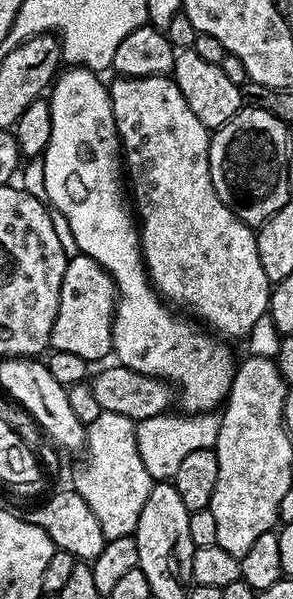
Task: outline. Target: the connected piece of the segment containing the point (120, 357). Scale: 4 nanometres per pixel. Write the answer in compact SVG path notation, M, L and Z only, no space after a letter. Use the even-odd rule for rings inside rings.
M68 71L68 72L72 72L72 73L61 72L59 74L59 76L57 76L55 78L54 84L51 86L51 89L50 89L50 94L52 93L52 97L50 96L50 119L52 120L52 130L50 131L50 143L47 145L47 147L44 148L44 151L42 154L42 160L43 160L44 167L45 167L46 195L48 197L46 201L47 201L47 204L49 206L51 206L52 209L57 209L58 211L60 211L62 213L62 215L64 215L66 217L66 222L68 222L68 224L70 225L70 230L73 232L74 239L77 240L77 247L79 249L79 252L81 254L83 254L83 256L85 256L85 257L89 257L90 259L96 260L96 262L98 262L98 264L103 269L105 269L105 271L107 271L109 275L112 276L112 281L116 285L116 296L117 296L117 298L116 298L116 314L114 315L114 319L112 320L112 343L113 343L112 353L114 354L115 360L117 362L122 363L126 367L130 367L131 369L139 369L139 371L142 375L150 375L151 377L158 378L160 381L170 382L170 384L174 390L175 400L178 402L178 405L179 405L179 401L180 401L180 405L182 407L180 409L183 410L183 412L185 414L190 415L190 414L193 414L194 412L210 413L210 412L219 410L221 408L221 406L223 406L225 404L225 402L227 402L228 393L230 390L232 390L232 385L231 385L232 381L236 377L236 366L238 364L238 361L237 361L237 358L234 359L231 357L232 349L230 346L228 346L231 344L229 344L229 342L227 340L221 339L219 336L213 335L211 332L206 331L205 326L200 323L197 324L197 322L195 320L193 320L193 318L191 316L188 316L188 315L181 316L181 314L179 312L173 311L171 308L169 308L169 306L167 304L165 304L165 302L163 300L161 300L162 298L161 298L160 294L157 293L156 290L152 288L152 283L151 283L151 281L148 280L148 270L145 269L143 266L144 256L142 256L142 254L140 254L140 234L139 234L139 232L134 231L137 228L138 221L137 221L137 218L134 216L133 206L130 204L129 198L126 196L126 193L125 193L126 198L124 198L123 191L120 190L118 186L116 186L116 184L118 184L120 181L120 177L121 177L122 173L121 173L121 170L120 170L120 173L118 170L116 170L116 161L117 161L117 165L118 165L118 138L116 135L116 124L114 123L114 115L110 112L110 102L108 99L109 86L107 84L100 86L101 78L99 76L97 76L97 74L95 74L91 71Z

